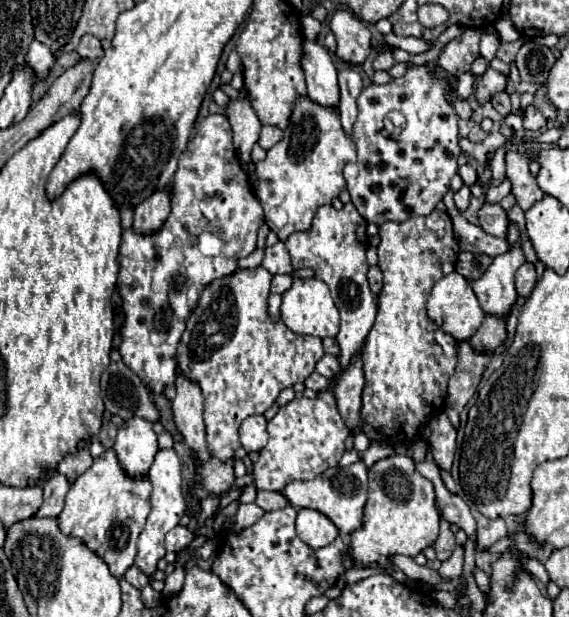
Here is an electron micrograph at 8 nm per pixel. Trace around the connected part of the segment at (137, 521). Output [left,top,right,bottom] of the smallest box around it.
[58,449,152,579]

